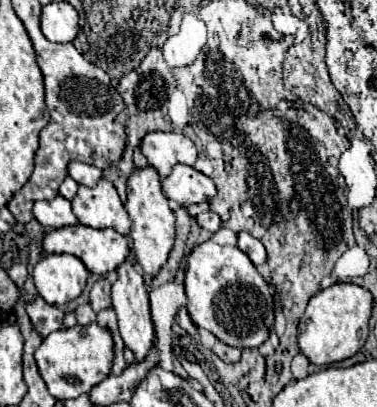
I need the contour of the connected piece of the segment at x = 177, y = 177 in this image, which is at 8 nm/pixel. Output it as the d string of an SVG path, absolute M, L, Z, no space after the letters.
M177 163L169 177L163 179L163 193L167 199L177 201L183 207L209 201L215 195L215 183L189 165Z

